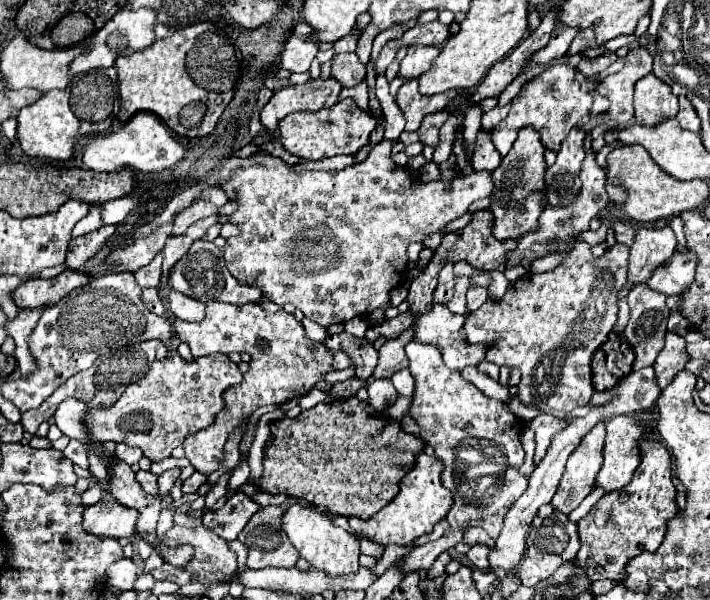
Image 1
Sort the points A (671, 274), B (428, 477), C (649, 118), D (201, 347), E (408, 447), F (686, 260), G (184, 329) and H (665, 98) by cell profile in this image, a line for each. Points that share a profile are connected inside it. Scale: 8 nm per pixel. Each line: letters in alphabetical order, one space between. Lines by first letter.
A F
B
C H
D G
E

